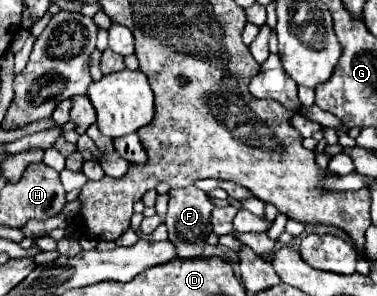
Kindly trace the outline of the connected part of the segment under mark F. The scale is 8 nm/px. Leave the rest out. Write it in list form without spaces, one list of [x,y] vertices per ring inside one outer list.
[[[187,186],[187,188],[177,188],[177,190],[169,190],[169,210],[165,216],[165,226],[169,232],[169,242],[175,246],[175,252],[179,258],[189,260],[189,258],[201,258],[203,256],[203,248],[207,244],[207,236],[213,232],[211,230],[211,210],[215,208],[215,204],[209,200],[209,196],[195,188],[195,186]]]

